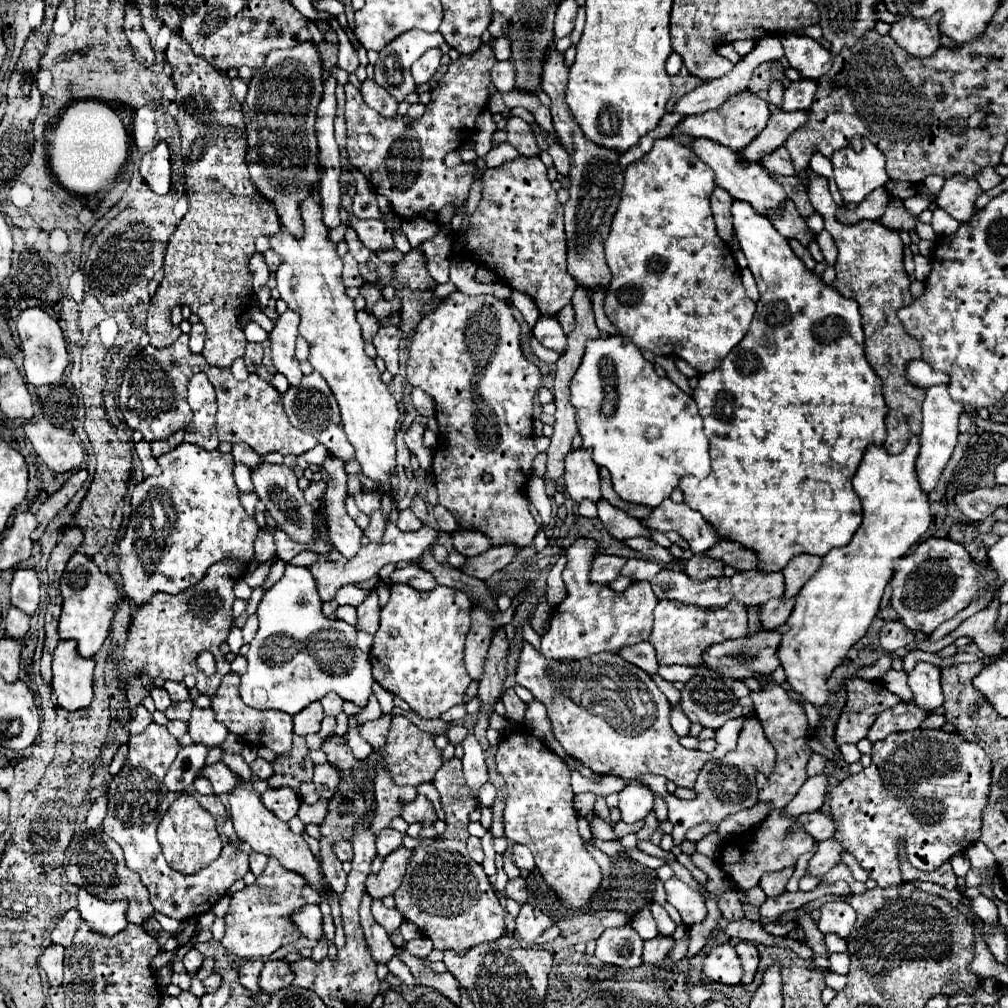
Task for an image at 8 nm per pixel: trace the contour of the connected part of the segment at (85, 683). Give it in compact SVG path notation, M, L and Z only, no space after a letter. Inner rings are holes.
M60 640L52 662L52 690L58 704L68 712L86 708L92 702L94 660L80 658L74 640Z

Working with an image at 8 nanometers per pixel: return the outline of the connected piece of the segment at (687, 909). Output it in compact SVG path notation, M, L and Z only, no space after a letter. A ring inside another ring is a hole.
M676 876L666 880L664 888L666 888L668 902L680 912L680 918L688 928L706 918L708 910L706 910L706 904L700 902L700 892L698 890L692 890L690 886L686 886Z

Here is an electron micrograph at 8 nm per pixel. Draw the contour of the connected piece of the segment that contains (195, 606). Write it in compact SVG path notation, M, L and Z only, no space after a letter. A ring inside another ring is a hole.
M228 560L228 566L224 562L218 562L216 566L208 568L208 574L202 578L200 584L192 586L192 590L186 590L184 594L178 596L154 594L152 602L148 602L148 606L142 606L136 618L132 618L130 622L128 640L124 646L124 662L128 670L134 674L146 672L176 682L192 674L198 680L200 694L212 696L216 692L216 686L220 686L220 680L230 672L230 664L220 652L220 644L226 642L228 630L234 620L232 618L234 584L236 584L234 578L238 578L238 574L244 576L246 570L248 562L238 564ZM204 650L214 654L216 660L214 676L206 676L196 666L196 658Z

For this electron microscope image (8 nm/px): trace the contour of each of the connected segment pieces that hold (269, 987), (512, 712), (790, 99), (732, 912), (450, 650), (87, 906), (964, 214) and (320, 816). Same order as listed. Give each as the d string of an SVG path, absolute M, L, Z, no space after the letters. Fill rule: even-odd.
M268 960L260 972L260 990L264 994L276 994L278 990L292 984L292 970L288 970L288 962L282 960Z
M508 688L504 692L504 698L502 698L504 706L506 706L506 718L512 718L516 722L520 722L520 718L524 718L524 712L526 712L526 704L516 696L514 688Z
M798 80L792 82L786 90L784 90L784 98L782 98L782 108L784 112L794 112L794 110L808 110L812 104L816 92L816 82L812 80Z
M730 890L722 896L716 896L718 898L718 906L724 914L724 918L728 922L734 922L734 920L742 920L744 918L744 912L742 912L742 902L738 900L738 892L736 890Z
M392 586L390 600L380 614L380 630L374 634L370 650L376 682L408 702L422 718L438 718L460 704L472 682L464 668L464 642L474 606L470 594L445 586L423 592L410 586ZM390 630L396 630L396 636L390 636Z
M80 888L76 910L96 932L104 936L114 936L128 926L128 920L126 920L128 902L124 900L106 902L106 900L92 896L88 890Z
M952 176L944 182L940 194L938 194L938 208L948 212L954 220L960 224L970 222L976 214L976 198L982 194L980 184L976 178L964 178L964 176Z
M318 800L316 804L302 804L300 810L298 810L298 818L304 822L304 824L322 824L324 818L328 814L328 800Z

